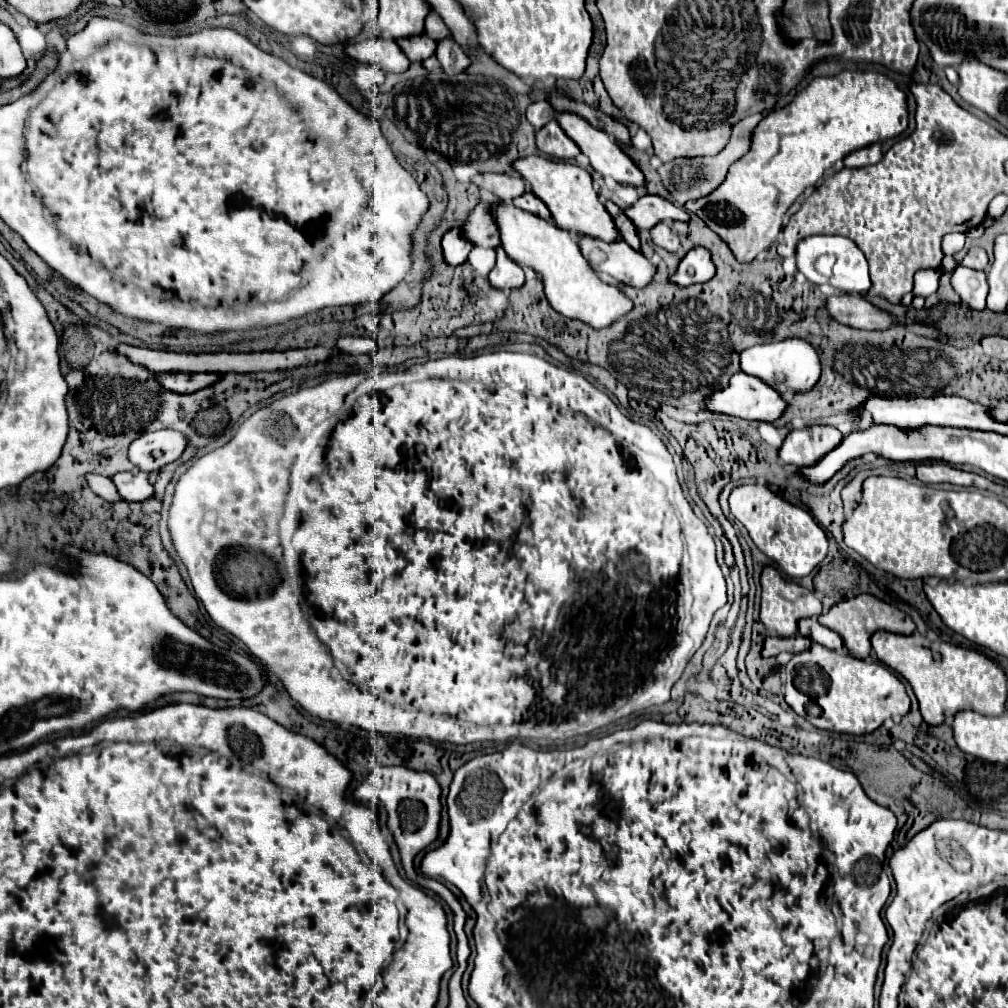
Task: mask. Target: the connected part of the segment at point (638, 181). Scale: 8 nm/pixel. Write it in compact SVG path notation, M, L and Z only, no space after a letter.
M556 112L556 122L566 132L566 136L572 138L576 142L576 146L580 146L582 154L586 154L590 158L590 164L596 172L600 172L602 176L610 176L610 178L614 178L616 182L622 182L622 184L642 186L642 182L644 182L642 172L636 168L636 164L620 150L620 146L608 134L604 134L598 128L590 126L582 116L572 114L572 112Z

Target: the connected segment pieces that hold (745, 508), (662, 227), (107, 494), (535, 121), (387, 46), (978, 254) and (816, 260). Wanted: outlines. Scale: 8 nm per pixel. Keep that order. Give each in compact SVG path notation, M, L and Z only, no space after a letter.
M744 484L730 494L730 512L744 524L750 538L786 576L802 578L808 576L828 552L828 538L816 520L798 506L788 504L766 486Z
M664 222L656 224L656 228L650 230L650 236L652 236L652 242L656 246L660 246L660 248L664 248L668 252L676 252L678 246L680 246L680 242L676 242L676 236L672 234L672 230Z
M88 474L86 478L88 478L90 488L92 488L98 496L102 496L104 500L108 500L108 502L122 500L122 498L120 498L120 494L116 492L116 486L112 484L112 480L110 480L110 478L106 478L106 476L94 476L94 474Z
M536 100L526 110L528 122L534 126L534 130L540 130L544 124L548 124L554 118L554 108L546 100Z
M368 38L364 42L354 42L346 46L346 56L358 62L376 64L384 72L404 72L410 66L410 60L404 56L402 48L396 44L396 40L384 40L384 38Z
M976 246L968 250L966 258L960 263L962 266L974 268L974 270L984 270L986 264L988 264L988 256L986 256L986 252L984 252L982 248L976 248Z
M808 236L798 242L796 248L798 270L816 286L830 284L848 294L866 294L872 288L868 276L868 262L862 250L844 236Z

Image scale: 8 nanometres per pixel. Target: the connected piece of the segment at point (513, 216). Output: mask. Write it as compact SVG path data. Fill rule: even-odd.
M496 200L490 204L490 214L500 228L500 240L504 252L520 266L534 268L542 274L544 292L550 306L566 318L576 318L592 328L606 328L622 314L632 310L632 302L612 284L602 282L582 258L578 240L570 232L556 228L530 212L524 212L512 204Z

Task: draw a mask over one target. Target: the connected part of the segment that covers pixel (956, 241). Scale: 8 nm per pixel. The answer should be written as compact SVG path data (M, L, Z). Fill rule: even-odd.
M956 232L956 234L946 234L944 240L942 240L942 250L946 256L954 256L956 252L960 252L964 248L964 240L966 236Z

